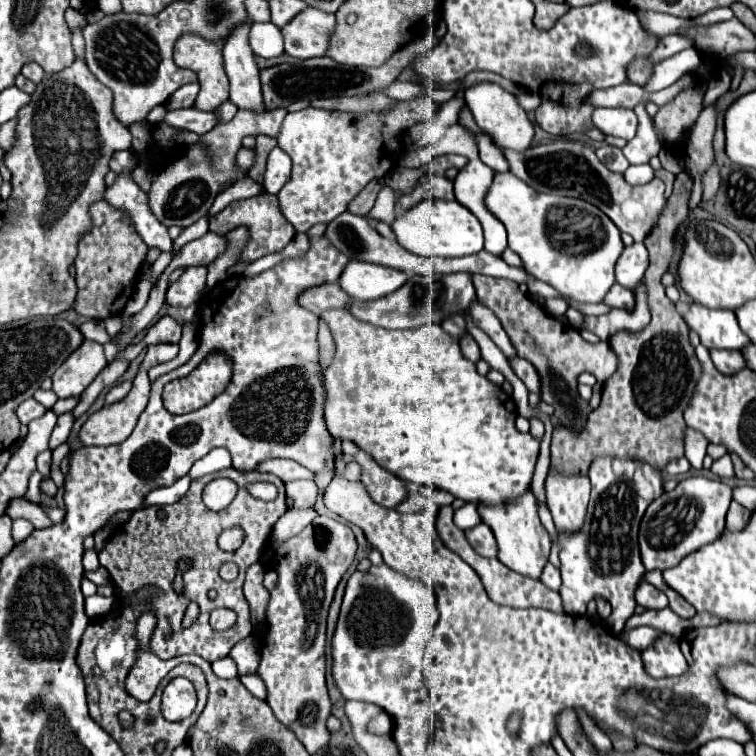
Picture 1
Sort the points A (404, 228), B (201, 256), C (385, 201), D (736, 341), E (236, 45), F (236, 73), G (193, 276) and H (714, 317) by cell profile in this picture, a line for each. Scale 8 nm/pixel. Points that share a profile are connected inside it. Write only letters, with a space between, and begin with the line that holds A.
A
B
C
D H
E F
G

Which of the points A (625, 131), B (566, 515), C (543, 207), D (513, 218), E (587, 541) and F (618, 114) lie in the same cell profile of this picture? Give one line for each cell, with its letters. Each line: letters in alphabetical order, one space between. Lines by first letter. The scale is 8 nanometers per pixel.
A F
B
C D
E

